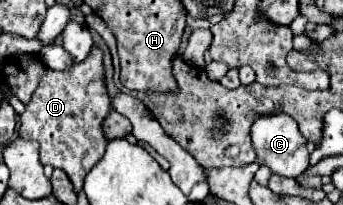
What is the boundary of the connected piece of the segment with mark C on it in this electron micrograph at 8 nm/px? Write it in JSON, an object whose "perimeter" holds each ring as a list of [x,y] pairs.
{"perimeter":[[[277,113],[258,117],[251,127],[250,136],[257,161],[267,165],[271,173],[277,173],[281,177],[299,177],[309,167],[309,153],[305,149],[307,141],[291,115]]]}

